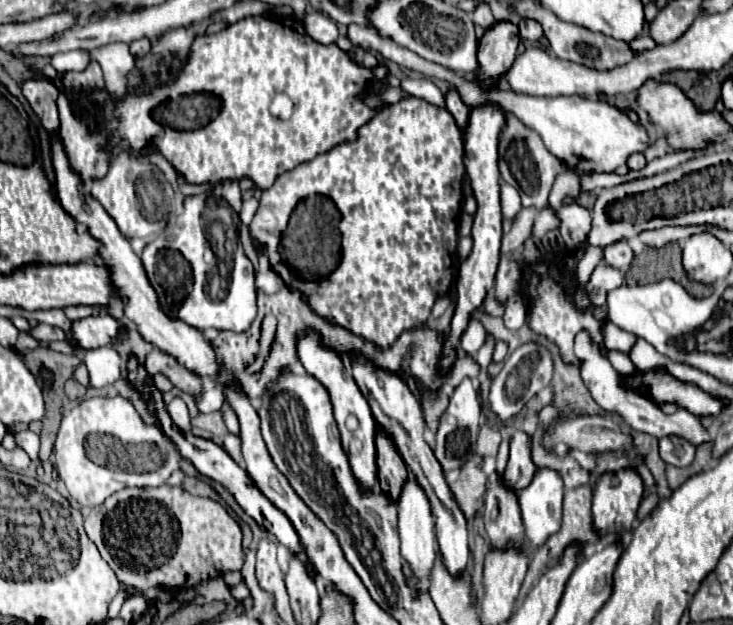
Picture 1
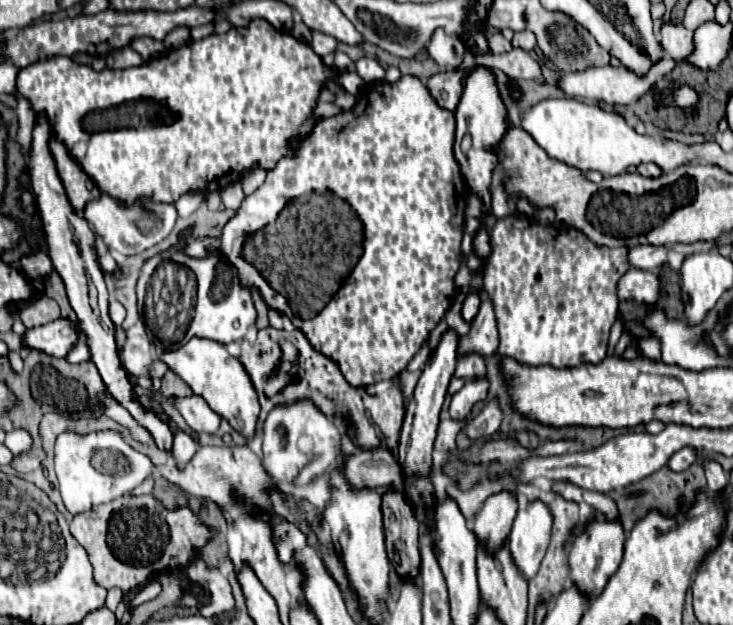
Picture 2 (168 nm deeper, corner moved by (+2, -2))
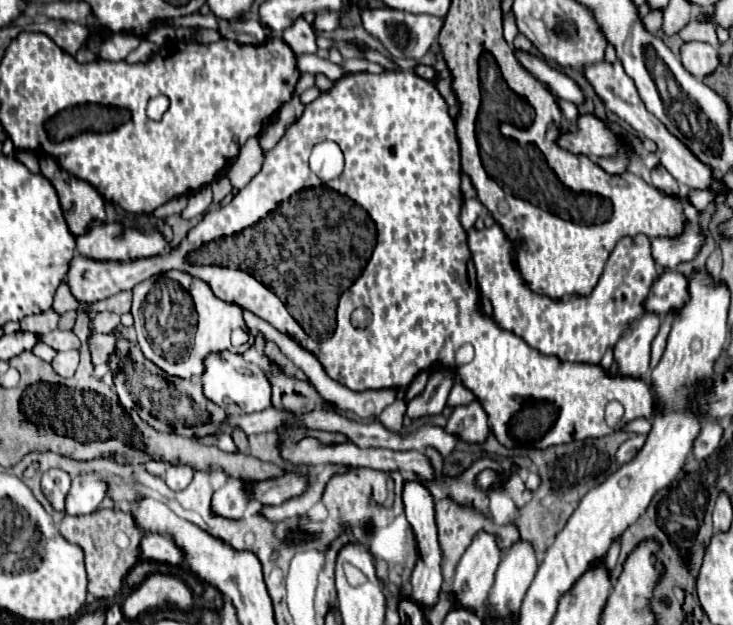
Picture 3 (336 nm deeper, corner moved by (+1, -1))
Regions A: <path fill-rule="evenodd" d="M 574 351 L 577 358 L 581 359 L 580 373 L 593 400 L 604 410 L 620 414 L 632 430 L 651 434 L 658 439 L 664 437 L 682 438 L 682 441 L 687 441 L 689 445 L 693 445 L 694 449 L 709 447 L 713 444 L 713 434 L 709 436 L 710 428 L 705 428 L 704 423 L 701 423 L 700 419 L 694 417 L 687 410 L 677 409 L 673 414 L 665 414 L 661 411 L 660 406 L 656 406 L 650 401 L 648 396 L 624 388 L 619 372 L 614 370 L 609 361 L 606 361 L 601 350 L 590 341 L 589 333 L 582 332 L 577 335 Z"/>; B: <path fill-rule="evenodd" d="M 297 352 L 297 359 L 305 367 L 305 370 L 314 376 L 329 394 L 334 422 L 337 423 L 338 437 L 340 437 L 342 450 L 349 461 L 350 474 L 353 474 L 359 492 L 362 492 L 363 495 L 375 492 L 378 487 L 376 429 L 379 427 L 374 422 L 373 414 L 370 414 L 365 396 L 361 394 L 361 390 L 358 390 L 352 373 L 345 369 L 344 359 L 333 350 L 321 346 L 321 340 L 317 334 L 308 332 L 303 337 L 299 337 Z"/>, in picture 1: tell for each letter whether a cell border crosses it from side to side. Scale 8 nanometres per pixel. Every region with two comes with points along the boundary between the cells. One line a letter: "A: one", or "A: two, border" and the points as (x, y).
A: one
B: one

